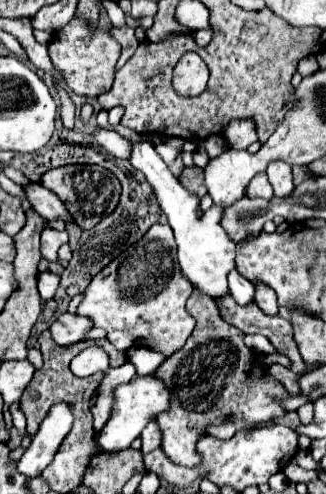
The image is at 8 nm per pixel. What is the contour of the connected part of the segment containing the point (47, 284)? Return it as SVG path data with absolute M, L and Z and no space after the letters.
M41 272L39 274L39 294L43 300L51 300L55 296L55 290L61 282L61 276L53 274L53 272Z

